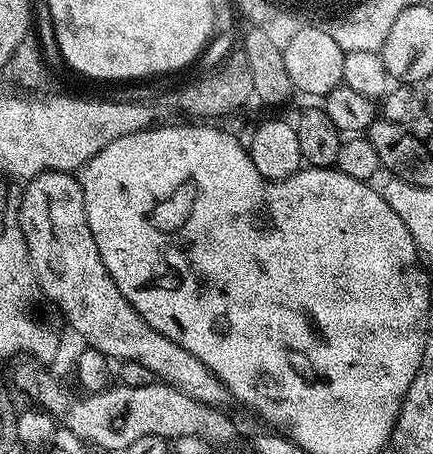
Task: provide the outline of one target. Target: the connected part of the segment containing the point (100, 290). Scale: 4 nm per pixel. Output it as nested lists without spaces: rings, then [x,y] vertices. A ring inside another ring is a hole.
[[[46,172],[40,173],[36,177],[32,178],[28,182],[29,185],[25,189],[25,194],[21,197],[21,218],[19,218],[19,224],[23,235],[25,236],[25,242],[27,243],[27,251],[29,252],[29,262],[33,268],[33,273],[37,277],[37,286],[41,288],[41,296],[46,302],[53,301],[53,305],[59,312],[65,316],[65,321],[78,333],[79,336],[85,340],[84,344],[88,348],[95,351],[102,352],[105,357],[112,359],[114,362],[120,363],[123,361],[134,361],[140,363],[142,367],[148,367],[153,372],[154,378],[158,382],[170,385],[172,389],[178,389],[183,395],[187,395],[191,399],[195,399],[200,402],[201,405],[208,405],[210,407],[221,407],[225,400],[230,400],[231,394],[228,389],[225,388],[225,384],[213,374],[207,366],[204,365],[199,359],[195,359],[195,355],[191,355],[191,351],[183,351],[183,347],[179,347],[177,343],[171,339],[167,339],[165,335],[159,331],[155,331],[144,321],[141,316],[135,311],[135,307],[131,307],[131,303],[123,295],[123,291],[119,291],[119,287],[111,279],[111,275],[107,271],[107,267],[103,267],[103,259],[99,255],[99,251],[95,247],[95,235],[91,235],[91,227],[87,223],[87,211],[85,210],[85,193],[81,190],[81,182],[76,176],[70,175],[68,172]]]

